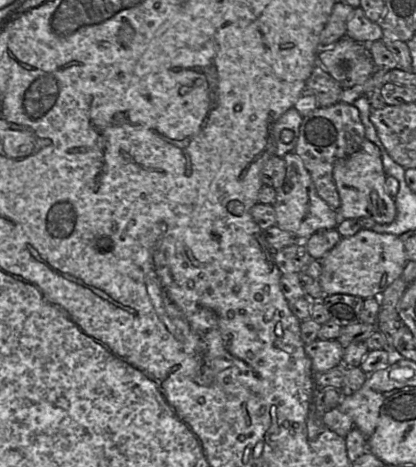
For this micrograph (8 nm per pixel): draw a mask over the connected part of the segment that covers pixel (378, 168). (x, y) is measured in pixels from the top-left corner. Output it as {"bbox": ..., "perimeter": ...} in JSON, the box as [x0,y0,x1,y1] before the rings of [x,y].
{"bbox":[333,139,397,224],"perimeter":[[[365,139],[358,151],[352,155],[338,159],[333,166],[333,177],[340,197],[337,210],[340,219],[370,218],[378,224],[389,224],[396,217],[397,209],[392,198],[386,191],[386,173],[382,164],[380,149]]]}

